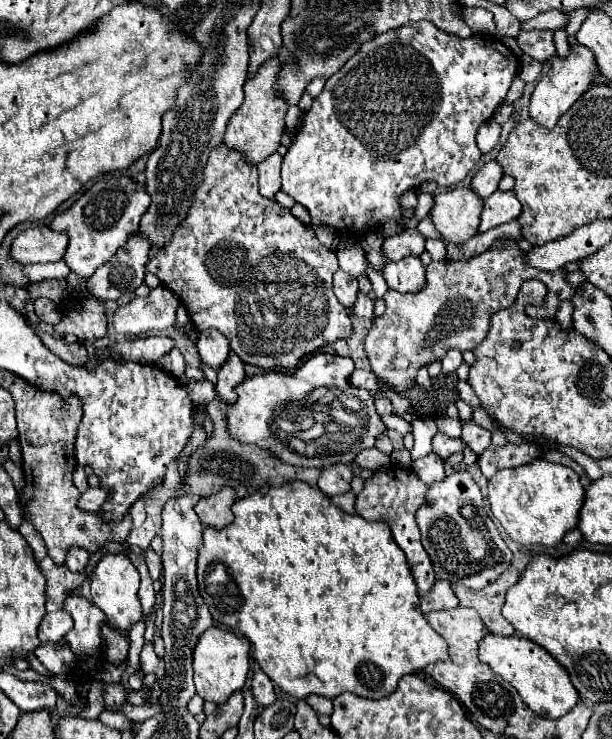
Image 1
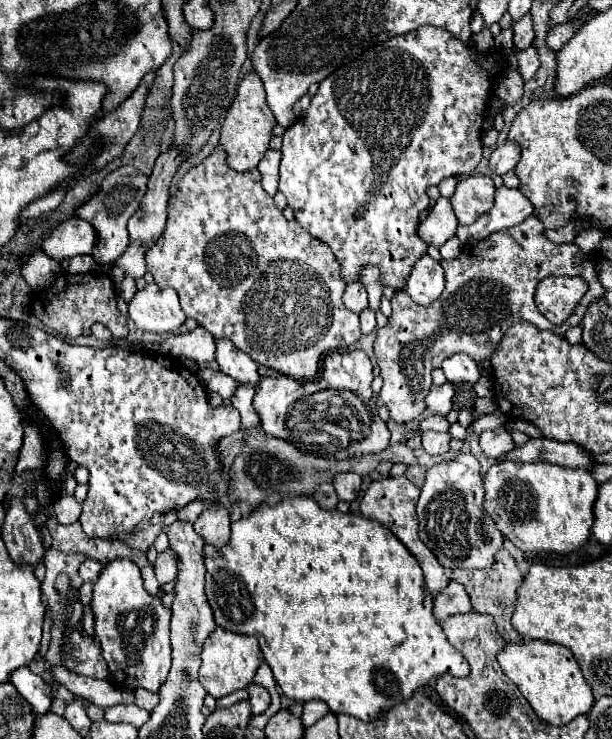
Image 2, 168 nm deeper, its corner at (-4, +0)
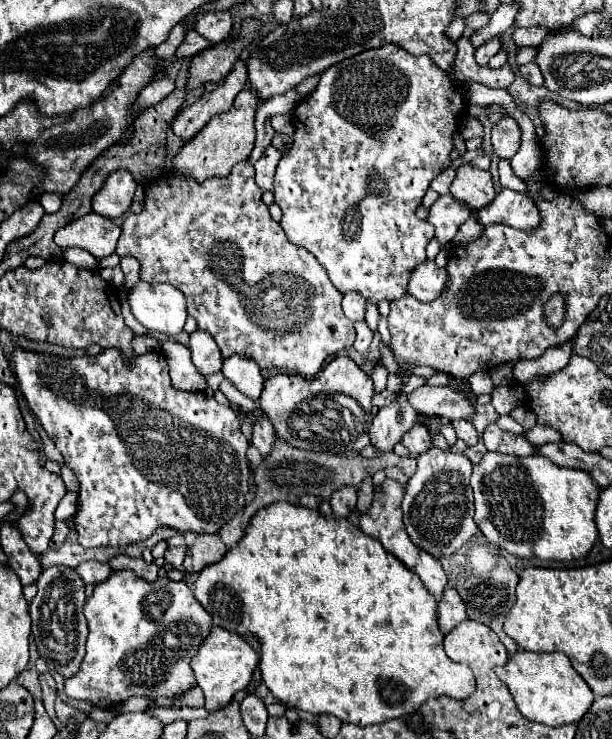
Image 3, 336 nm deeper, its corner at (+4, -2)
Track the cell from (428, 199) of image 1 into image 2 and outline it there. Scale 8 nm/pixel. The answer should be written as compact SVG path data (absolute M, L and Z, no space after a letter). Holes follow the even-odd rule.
M440 197L433 210L429 212L427 220L419 224L417 236L427 244L427 246L443 246L451 236L455 236L455 214L451 210L451 202L447 198Z

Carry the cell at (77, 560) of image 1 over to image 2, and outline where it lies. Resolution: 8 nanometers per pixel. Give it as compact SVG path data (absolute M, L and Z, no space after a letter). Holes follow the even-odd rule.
M85 560L83 564L81 564L81 568L79 568L79 576L83 578L83 582L95 582L97 580L97 576L99 576L99 572L101 572L101 564L99 562L95 562L95 560Z

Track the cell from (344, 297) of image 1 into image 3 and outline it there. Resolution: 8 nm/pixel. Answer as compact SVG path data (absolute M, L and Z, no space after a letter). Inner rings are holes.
M357 292L343 294L343 312L353 322L365 320L365 298L359 296Z

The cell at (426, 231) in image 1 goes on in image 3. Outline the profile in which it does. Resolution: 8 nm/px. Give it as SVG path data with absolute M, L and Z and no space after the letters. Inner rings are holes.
M503 188L491 204L479 210L479 218L485 226L507 224L519 230L533 230L541 226L541 214L535 202L527 194L509 188Z

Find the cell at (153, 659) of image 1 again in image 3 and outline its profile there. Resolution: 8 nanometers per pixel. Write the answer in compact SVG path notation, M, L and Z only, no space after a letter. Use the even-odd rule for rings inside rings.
M115 570L109 580L97 584L93 596L87 598L85 616L89 622L87 654L81 662L81 670L75 676L65 678L65 694L69 698L87 700L93 706L107 708L131 696L183 696L197 686L189 662L197 654L203 640L209 636L213 622L211 614L197 602L191 586L185 580L175 582L165 576L155 582L147 582L131 570Z

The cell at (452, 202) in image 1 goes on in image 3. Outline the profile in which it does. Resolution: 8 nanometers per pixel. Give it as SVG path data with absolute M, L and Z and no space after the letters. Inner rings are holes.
M461 164L457 168L457 176L451 184L451 194L463 200L471 210L485 208L495 198L495 188L491 182L491 174L487 170L479 170L473 164Z

